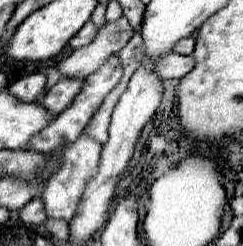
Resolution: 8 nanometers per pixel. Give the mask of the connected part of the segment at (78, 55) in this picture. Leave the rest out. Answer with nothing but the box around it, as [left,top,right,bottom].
[58,17,134,77]

